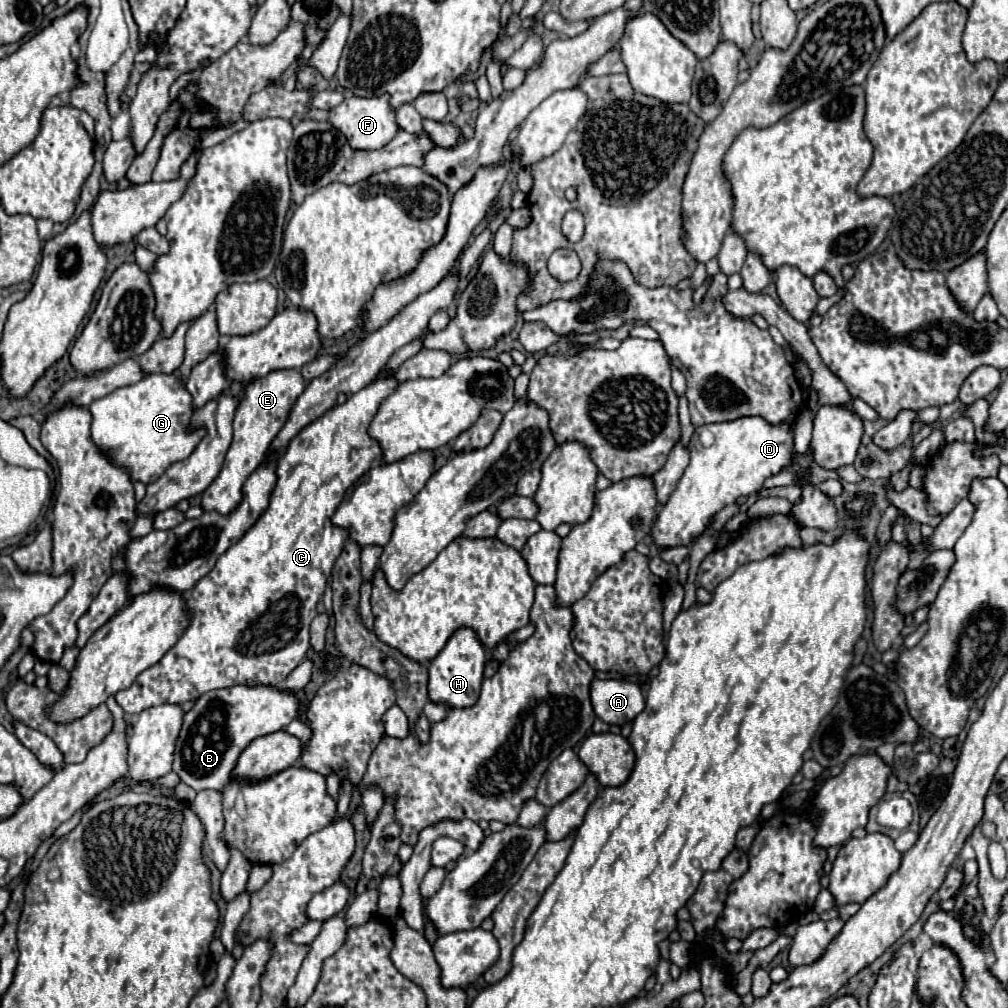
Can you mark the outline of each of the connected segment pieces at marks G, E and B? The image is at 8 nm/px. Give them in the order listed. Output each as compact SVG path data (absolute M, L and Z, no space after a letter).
M151 374L145 380L139 380L137 384L117 388L109 396L95 400L89 406L89 412L93 416L91 438L93 438L95 446L105 456L109 456L115 464L123 466L129 472L133 482L141 480L143 484L149 484L149 482L157 480L157 476L161 476L161 472L165 472L165 468L169 464L173 464L175 460L187 458L195 450L199 440L205 436L205 430L197 430L193 434L187 434L187 424L189 424L189 418L193 414L191 394L179 384L175 374Z
M275 370L263 378L257 378L245 388L243 400L233 420L233 442L227 450L225 464L219 476L201 496L199 506L205 512L219 512L221 516L225 516L239 506L239 502L243 500L241 488L247 476L265 460L269 444L275 440L277 432L285 426L285 420L289 418L289 412L293 410L293 404L297 402L297 396L301 396L303 390L305 390L305 380L299 374L299 370Z
M233 686L205 692L183 718L173 772L195 792L221 790L249 742L283 730L297 716L297 708L299 702L293 694L271 686Z

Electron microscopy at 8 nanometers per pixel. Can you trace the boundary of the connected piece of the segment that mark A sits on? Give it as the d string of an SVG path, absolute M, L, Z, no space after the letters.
M599 680L591 682L591 702L595 714L607 722L625 726L645 710L645 696L641 686L625 680Z

